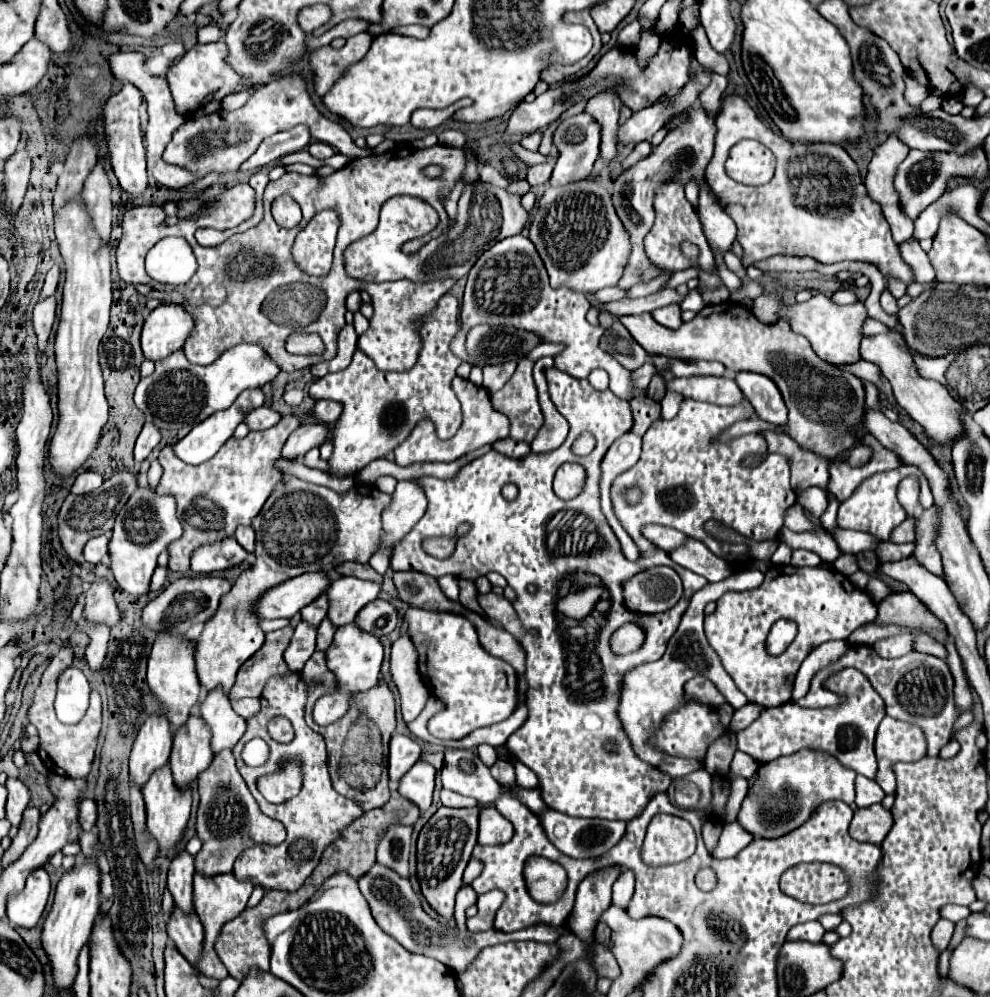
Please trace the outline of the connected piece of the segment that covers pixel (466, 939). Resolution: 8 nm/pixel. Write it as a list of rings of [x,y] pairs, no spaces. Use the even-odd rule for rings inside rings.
[[[375,865],[369,871],[369,875],[361,877],[359,889],[369,903],[373,919],[387,935],[391,935],[395,941],[399,941],[407,951],[433,957],[433,959],[441,961],[443,965],[447,965],[455,973],[463,973],[475,961],[475,957],[481,953],[481,949],[485,949],[489,945],[509,943],[509,941],[525,941],[525,939],[555,941],[561,933],[569,933],[569,929],[553,931],[547,925],[535,925],[535,927],[527,927],[527,929],[515,931],[515,933],[503,933],[497,929],[489,929],[483,933],[471,933],[471,931],[459,931],[457,927],[441,925],[439,921],[435,921],[433,917],[429,917],[423,911],[421,901],[417,897],[417,893],[413,891],[411,883],[403,877],[397,877],[397,873],[393,873],[391,869],[385,869],[383,865]]]

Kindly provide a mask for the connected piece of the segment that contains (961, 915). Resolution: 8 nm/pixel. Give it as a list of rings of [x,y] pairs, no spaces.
[[[945,905],[945,907],[941,907],[941,917],[943,919],[947,919],[947,921],[951,921],[951,923],[957,923],[957,921],[961,921],[961,919],[967,919],[969,917],[969,907],[961,907],[961,905]]]

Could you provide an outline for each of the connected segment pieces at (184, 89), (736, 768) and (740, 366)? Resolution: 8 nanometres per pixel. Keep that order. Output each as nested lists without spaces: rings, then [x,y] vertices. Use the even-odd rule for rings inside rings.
[[[215,41],[207,45],[197,43],[169,69],[167,83],[177,113],[191,115],[201,105],[211,101],[211,97],[225,97],[233,93],[233,89],[239,83],[239,77],[233,73],[233,69],[229,69],[229,65],[225,65],[225,57],[227,57],[227,45],[223,41]]]
[[[735,753],[729,773],[727,773],[727,781],[731,781],[733,777],[745,777],[751,779],[757,771],[757,763],[753,761],[753,757],[749,757],[747,753]]]
[[[725,301],[719,305],[707,305],[677,331],[659,325],[651,313],[623,315],[619,321],[649,355],[665,355],[669,359],[681,361],[713,359],[721,361],[729,371],[765,373],[775,381],[783,395],[783,401],[789,409],[787,435],[799,447],[819,457],[833,457],[841,449],[855,445],[855,439],[847,435],[847,429],[863,427],[861,417],[867,405],[861,379],[829,363],[823,363],[813,353],[809,341],[803,335],[793,333],[785,319],[765,325],[739,303]]]

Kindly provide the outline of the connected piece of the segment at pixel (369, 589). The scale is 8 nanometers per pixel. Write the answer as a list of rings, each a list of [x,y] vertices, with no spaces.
[[[339,577],[327,591],[329,611],[327,617],[335,627],[353,623],[357,611],[375,601],[381,585],[373,581],[361,581],[357,577]]]

